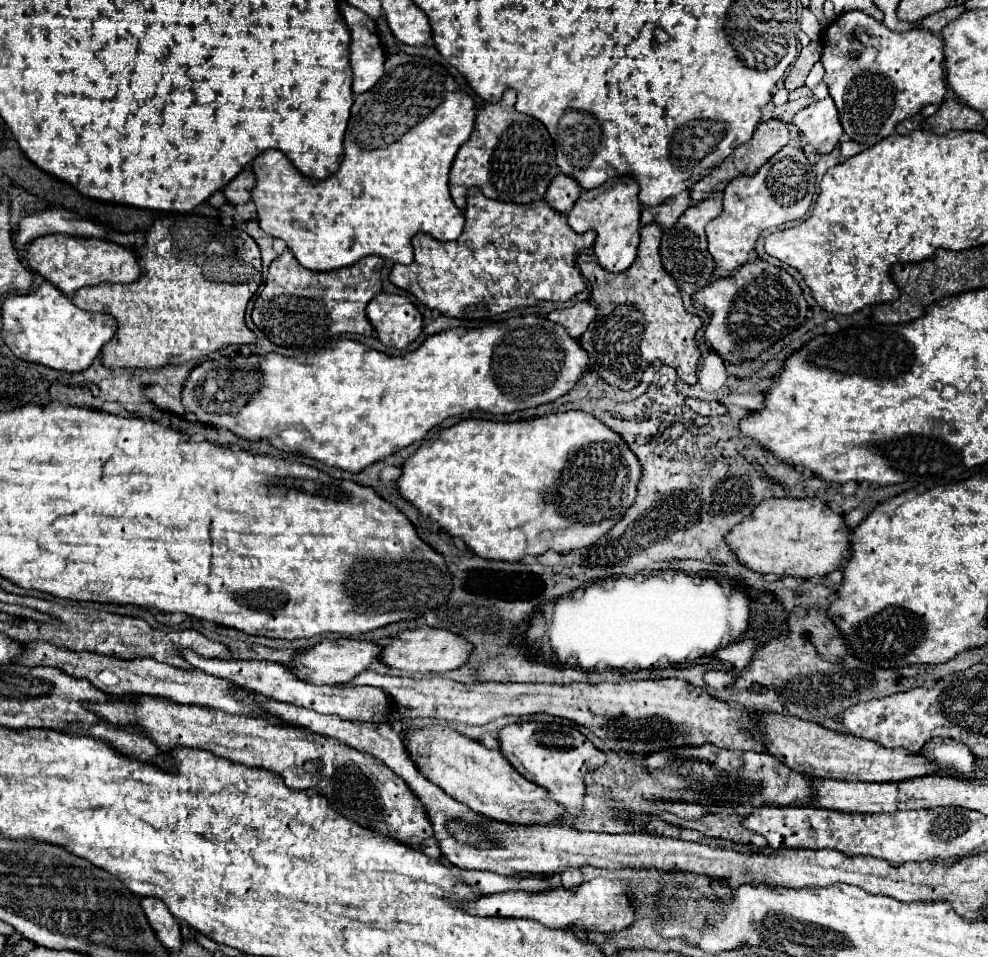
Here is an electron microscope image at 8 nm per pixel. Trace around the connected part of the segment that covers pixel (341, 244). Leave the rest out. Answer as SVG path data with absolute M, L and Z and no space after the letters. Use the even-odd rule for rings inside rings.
M389 55L381 81L377 81L373 89L355 97L343 141L345 157L335 175L323 181L303 181L301 173L297 173L289 159L275 149L263 151L253 159L257 185L253 187L251 199L257 207L259 227L271 237L283 239L295 259L311 271L349 267L367 255L379 255L409 265L413 261L411 239L417 233L427 233L437 241L455 241L463 231L465 217L455 207L447 181L451 161L459 147L469 139L473 125L473 99L441 65L425 57Z

